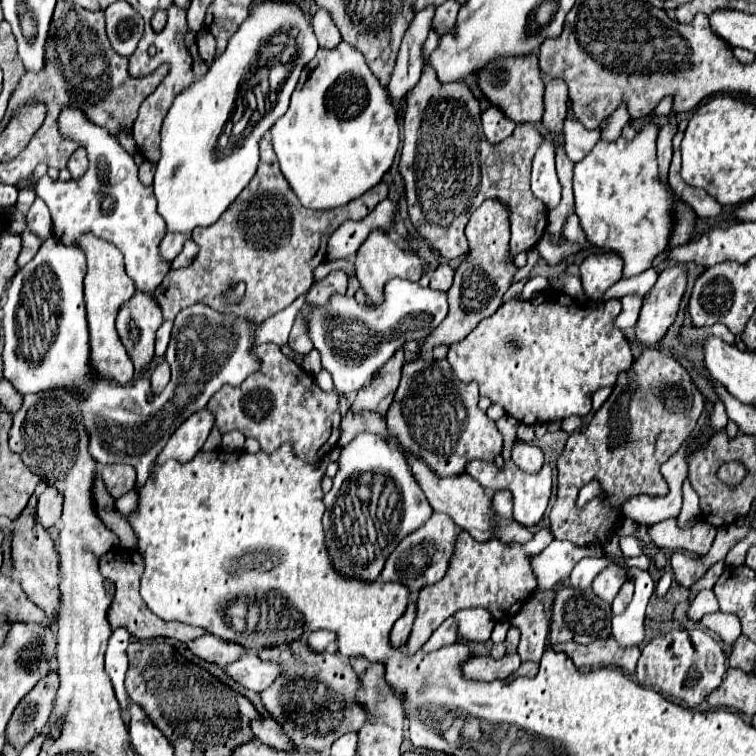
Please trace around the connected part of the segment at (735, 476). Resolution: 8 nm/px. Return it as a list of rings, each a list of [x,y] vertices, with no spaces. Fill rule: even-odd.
[[[740,461],[722,463],[720,469],[718,469],[718,479],[724,481],[726,485],[730,485],[730,487],[736,487],[738,483],[742,483],[744,477],[746,477],[746,467]]]

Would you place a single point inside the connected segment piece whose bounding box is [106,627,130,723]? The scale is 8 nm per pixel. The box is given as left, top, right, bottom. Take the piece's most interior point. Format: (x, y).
(116, 661)

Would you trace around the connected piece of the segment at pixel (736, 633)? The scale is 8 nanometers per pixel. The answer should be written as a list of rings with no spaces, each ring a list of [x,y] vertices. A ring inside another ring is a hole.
[[[712,613],[708,617],[702,619],[702,625],[712,631],[722,643],[726,643],[728,647],[734,647],[734,643],[738,641],[738,637],[742,635],[742,625],[740,619],[730,615],[730,613]]]

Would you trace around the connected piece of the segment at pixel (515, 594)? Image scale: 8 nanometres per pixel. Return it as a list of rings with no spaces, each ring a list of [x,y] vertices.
[[[550,528],[536,532],[528,543],[512,547],[504,545],[496,537],[490,537],[488,541],[476,541],[470,533],[462,531],[456,537],[456,551],[450,559],[444,579],[422,587],[418,593],[416,619],[404,651],[414,655],[444,619],[464,607],[484,607],[496,621],[512,621],[522,609],[526,597],[536,589],[536,577],[530,569],[531,556],[541,553],[553,540]]]

